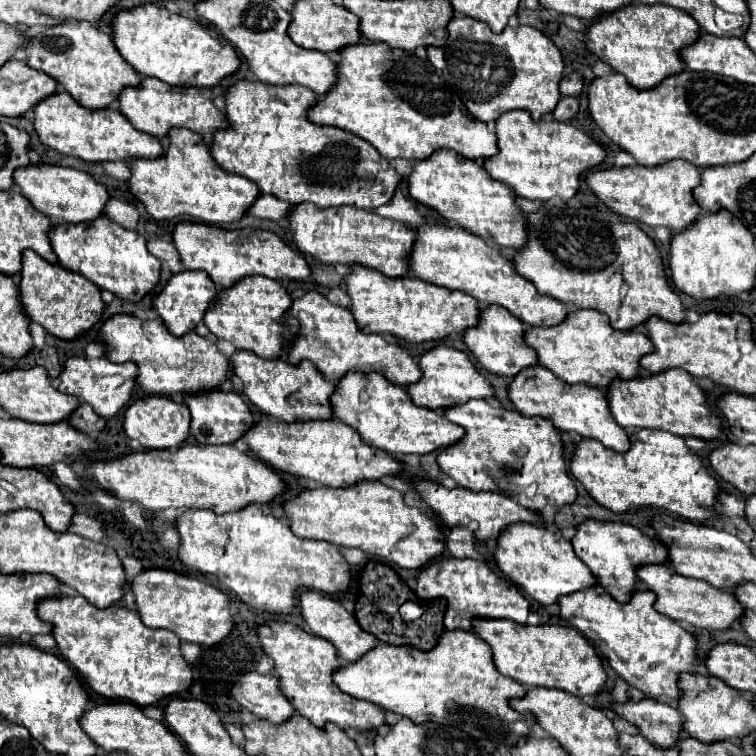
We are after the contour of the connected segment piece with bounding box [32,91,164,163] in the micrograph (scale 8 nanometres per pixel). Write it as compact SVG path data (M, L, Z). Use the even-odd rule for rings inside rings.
M58 91L58 95L50 95L50 99L42 99L42 103L36 103L32 123L42 145L90 163L126 161L130 157L150 159L162 155L164 151L158 139L134 129L118 109L84 109L74 103L72 95L66 91Z

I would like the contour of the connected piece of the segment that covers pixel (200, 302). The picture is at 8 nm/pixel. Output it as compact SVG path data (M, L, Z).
M182 271L168 279L164 289L152 299L154 311L160 315L164 325L172 335L184 335L192 331L204 317L204 311L216 297L216 285L210 281L210 277L202 271Z

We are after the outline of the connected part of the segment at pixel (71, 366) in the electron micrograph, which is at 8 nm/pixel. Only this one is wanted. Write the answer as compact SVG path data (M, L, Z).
M70 357L66 361L66 367L60 373L60 385L58 391L74 395L80 403L88 403L102 415L104 419L114 417L130 399L132 387L134 387L134 377L136 377L136 365L134 363L124 363L116 365L110 363L106 357L96 359L82 359L82 357Z

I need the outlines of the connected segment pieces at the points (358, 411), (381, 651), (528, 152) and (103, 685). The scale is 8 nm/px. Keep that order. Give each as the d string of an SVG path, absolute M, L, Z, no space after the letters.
M350 373L344 375L330 395L332 413L336 419L350 425L364 443L382 449L386 453L418 454L430 453L434 449L452 445L464 435L462 427L450 423L442 413L426 407L416 407L406 389L390 383L380 373Z
M444 631L438 643L430 651L378 643L374 649L364 653L358 661L338 667L332 679L344 693L370 701L382 709L390 709L396 715L412 719L414 723L436 721L442 725L454 725L476 739L488 737L492 741L504 743L508 749L514 747L514 743L522 743L524 737L528 735L528 727L534 723L530 715L522 715L508 705L510 697L524 697L526 689L518 681L508 679L496 671L492 663L490 645L472 631Z
M506 111L496 121L498 155L484 159L484 169L492 179L506 183L516 195L526 199L548 201L560 197L568 201L578 191L578 179L582 173L604 161L602 147L592 141L584 131L558 123L554 119L534 121L528 111Z
M50 597L36 603L38 617L52 625L52 637L64 661L98 695L140 707L154 705L166 695L188 689L192 673L180 653L180 639L172 631L144 627L140 615L128 607L98 609L84 597Z

